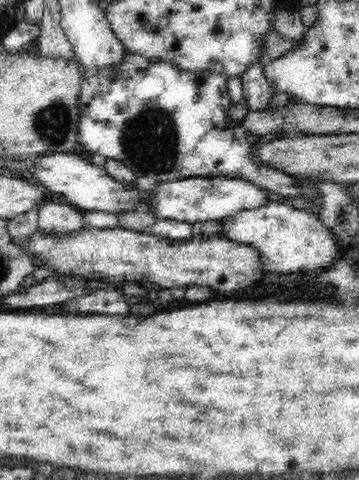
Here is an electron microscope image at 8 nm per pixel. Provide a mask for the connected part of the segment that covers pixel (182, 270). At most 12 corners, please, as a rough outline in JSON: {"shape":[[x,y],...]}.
{"shape":[[116,226],[36,229],[20,253],[102,282],[240,291],[260,254]]}

